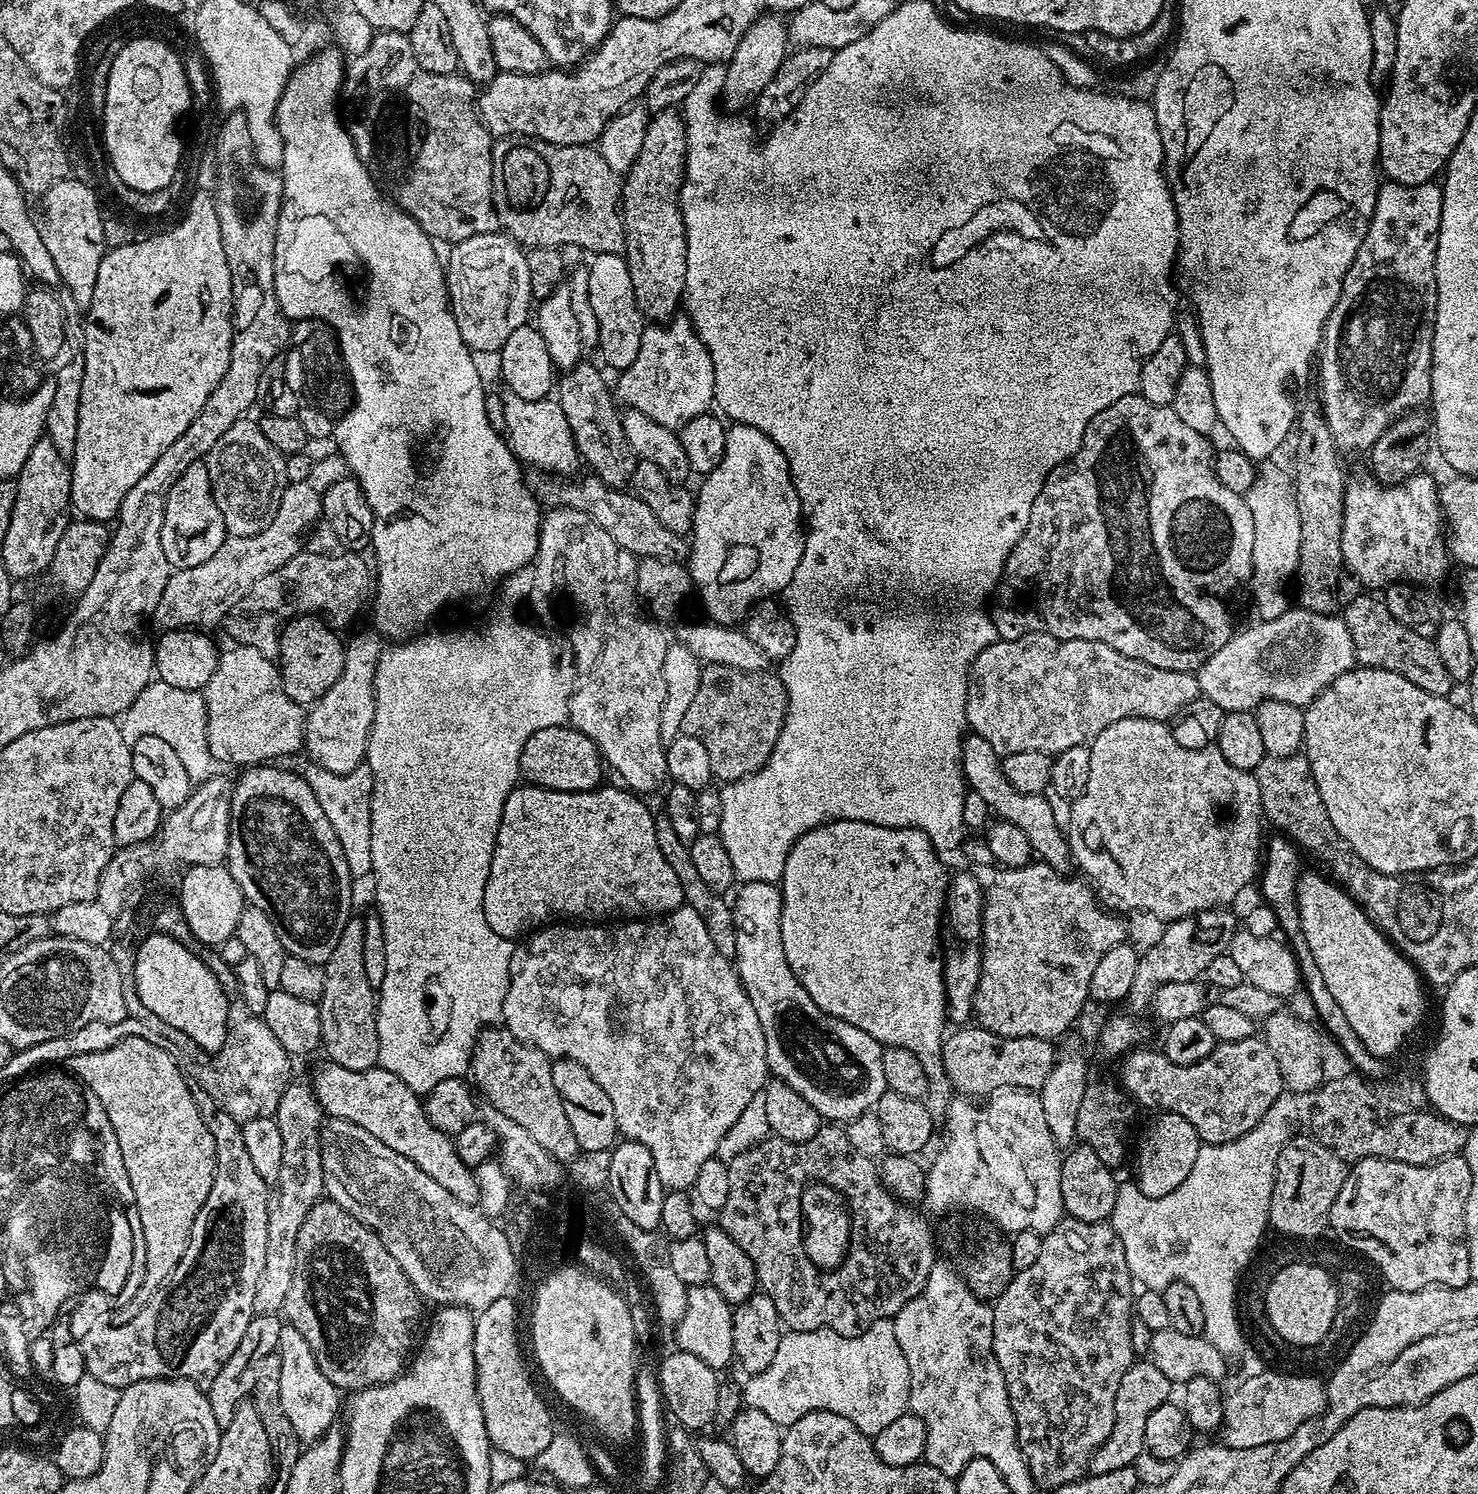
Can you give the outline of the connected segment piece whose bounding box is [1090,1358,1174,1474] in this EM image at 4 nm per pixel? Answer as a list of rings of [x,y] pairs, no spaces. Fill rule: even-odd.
[[[1148,1358],[1137,1359],[1122,1374],[1118,1382],[1118,1395],[1114,1398],[1114,1430],[1106,1442],[1092,1456],[1090,1465],[1091,1474],[1107,1474],[1109,1470],[1122,1470],[1135,1465],[1136,1460],[1145,1451],[1146,1422],[1158,1406],[1169,1403],[1174,1384],[1170,1378],[1166,1378]]]

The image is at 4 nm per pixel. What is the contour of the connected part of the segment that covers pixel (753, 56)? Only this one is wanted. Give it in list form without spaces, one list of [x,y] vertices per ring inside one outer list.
[[[765,14],[757,20],[742,34],[742,42],[734,50],[734,54],[726,61],[728,69],[722,72],[722,104],[729,111],[736,112],[744,110],[751,105],[762,94],[766,82],[778,74],[778,66],[782,66],[785,56],[790,51],[787,23],[779,15]]]

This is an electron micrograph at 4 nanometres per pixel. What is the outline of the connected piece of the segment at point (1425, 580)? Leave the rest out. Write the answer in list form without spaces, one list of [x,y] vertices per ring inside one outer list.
[[[1417,474],[1409,476],[1408,479],[1402,481],[1401,484],[1381,484],[1375,478],[1367,478],[1368,480],[1360,480],[1357,484],[1349,483],[1344,489],[1344,525],[1342,526],[1341,550],[1344,559],[1344,568],[1350,573],[1353,572],[1358,579],[1364,584],[1373,584],[1377,590],[1383,589],[1385,586],[1395,584],[1397,582],[1407,582],[1413,586],[1425,586],[1424,584],[1436,584],[1448,572],[1448,564],[1450,565],[1450,548],[1446,543],[1446,521],[1444,518],[1444,510],[1440,506],[1440,488],[1430,477],[1425,474]]]

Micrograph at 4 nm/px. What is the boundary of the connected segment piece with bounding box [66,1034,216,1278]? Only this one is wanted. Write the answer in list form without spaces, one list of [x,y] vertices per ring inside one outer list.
[[[135,1034],[123,1036],[118,1043],[106,1048],[74,1054],[66,1061],[66,1068],[71,1075],[79,1078],[87,1091],[98,1094],[98,1102],[102,1102],[102,1110],[106,1110],[106,1118],[110,1118],[114,1134],[118,1134],[122,1162],[126,1166],[126,1174],[130,1174],[128,1188],[136,1199],[134,1212],[142,1222],[142,1234],[146,1238],[151,1275],[167,1277],[169,1265],[164,1265],[160,1260],[175,1262],[182,1258],[182,1254],[186,1254],[194,1218],[198,1210],[202,1210],[216,1177],[214,1134],[210,1134],[202,1118],[193,1089],[188,1089],[175,1058],[166,1049]]]

